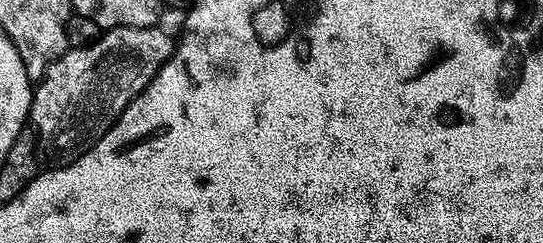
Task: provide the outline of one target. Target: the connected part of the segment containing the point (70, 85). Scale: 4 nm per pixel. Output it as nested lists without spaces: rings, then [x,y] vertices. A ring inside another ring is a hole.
[[[108,28],[98,40],[84,48],[68,48],[45,70],[43,79],[34,85],[31,97],[30,127],[44,161],[55,166],[70,164],[85,154],[117,122],[129,102],[149,86],[173,51],[173,36],[154,28]]]

